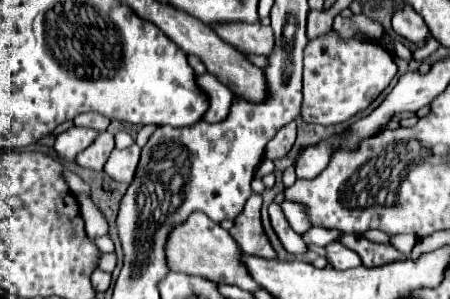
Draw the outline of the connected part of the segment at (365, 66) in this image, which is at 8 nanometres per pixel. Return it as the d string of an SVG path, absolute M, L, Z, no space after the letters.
M336 31L310 39L304 49L304 99L300 115L308 123L344 123L362 113L390 85L396 73L394 57L378 41L342 39Z

